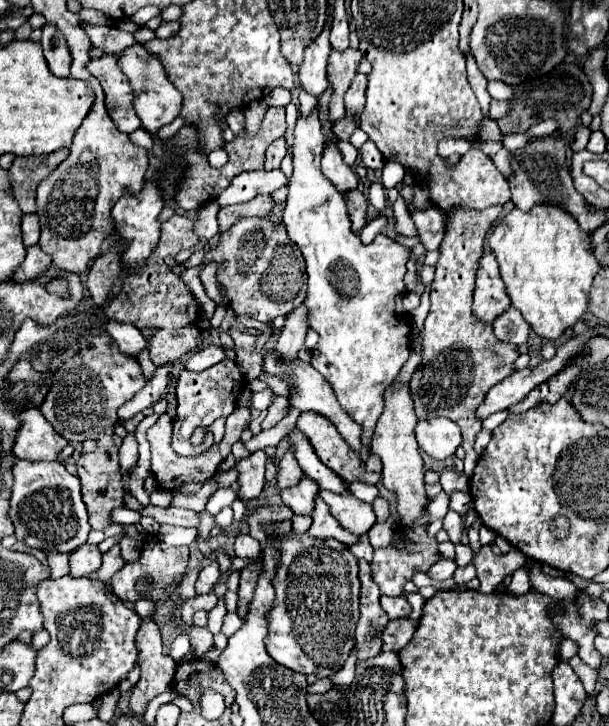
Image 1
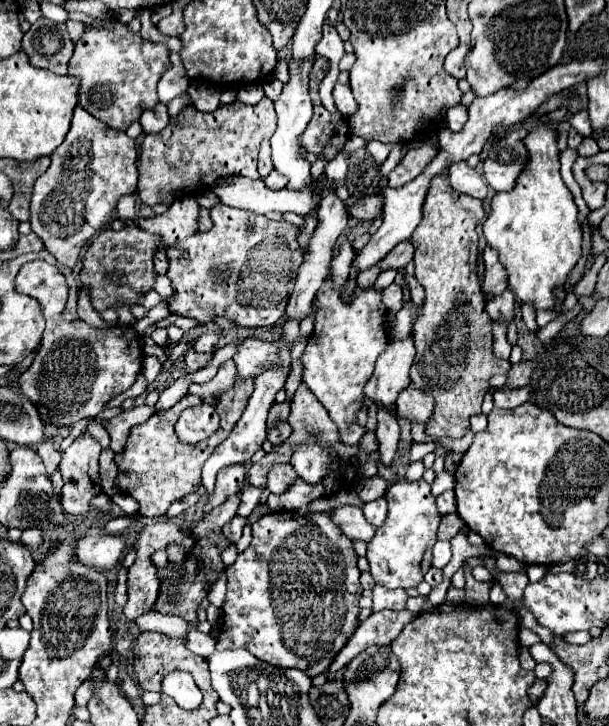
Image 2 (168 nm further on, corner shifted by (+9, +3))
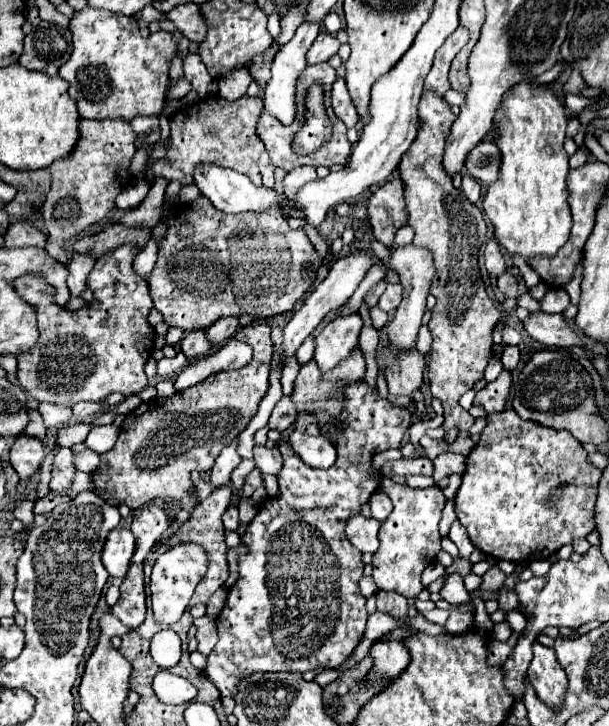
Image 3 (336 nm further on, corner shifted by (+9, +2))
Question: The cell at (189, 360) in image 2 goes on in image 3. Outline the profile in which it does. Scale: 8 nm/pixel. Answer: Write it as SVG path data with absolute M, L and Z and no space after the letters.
M191 331L191 333L185 335L185 339L181 341L181 351L185 353L185 357L187 357L189 361L201 359L203 355L209 353L209 349L213 349L213 345L207 341L205 331Z

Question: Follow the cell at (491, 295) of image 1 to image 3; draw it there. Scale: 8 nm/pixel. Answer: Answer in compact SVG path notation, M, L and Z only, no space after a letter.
M491 239L485 247L485 267L487 271L497 279L499 275L503 275L507 271L507 265L505 265L505 259L501 255L501 249L497 245L495 239Z

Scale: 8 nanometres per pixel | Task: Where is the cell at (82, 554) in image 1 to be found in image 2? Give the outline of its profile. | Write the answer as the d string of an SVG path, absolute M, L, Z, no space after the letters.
M93 534L85 536L85 540L79 540L77 560L87 566L97 566L101 570L113 570L121 560L125 548L127 548L127 538L123 536Z

